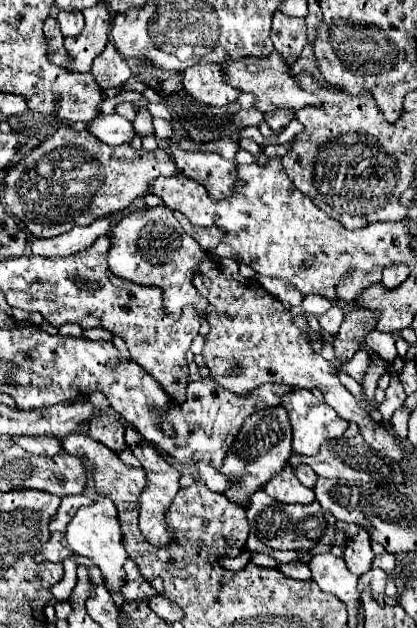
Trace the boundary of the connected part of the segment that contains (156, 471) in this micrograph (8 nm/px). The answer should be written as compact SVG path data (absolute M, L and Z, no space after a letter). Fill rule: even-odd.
M132 426L126 428L126 444L132 450L132 454L140 460L142 468L146 470L146 486L144 486L140 498L138 498L138 502L140 502L140 530L152 546L168 546L174 536L170 534L170 530L166 530L164 514L166 514L170 502L174 500L174 496L178 492L180 474L174 466L170 466L164 458L160 458L160 452L150 442L146 442Z

